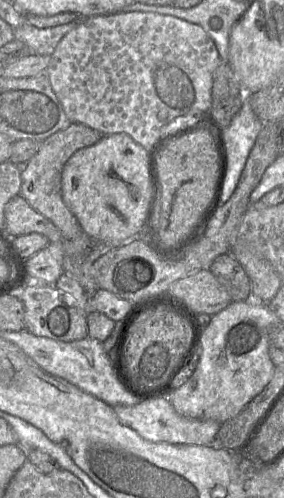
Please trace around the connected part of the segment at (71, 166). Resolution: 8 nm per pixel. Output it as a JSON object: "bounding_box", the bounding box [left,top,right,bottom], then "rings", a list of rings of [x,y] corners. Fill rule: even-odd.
{"bounding_box":[62,133,152,248],"rings":[[[125,133],[104,136],[95,145],[76,151],[68,159],[62,170],[62,198],[86,235],[117,248],[141,234],[152,200],[150,163],[150,152]]]}

